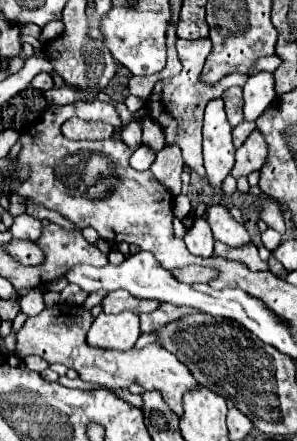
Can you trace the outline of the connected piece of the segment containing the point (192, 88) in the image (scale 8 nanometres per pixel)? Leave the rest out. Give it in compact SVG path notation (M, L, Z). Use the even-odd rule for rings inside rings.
M209 38L177 40L177 52L179 52L179 60L183 64L181 74L157 82L151 98L147 100L147 108L149 108L149 116L163 128L167 142L177 142L181 146L185 166L191 168L191 170L195 170L199 176L205 176L202 156L203 110L205 110L205 106L207 106L209 100L221 98L221 94L227 88L231 88L231 86L245 86L247 74L233 72L233 74L227 74L225 78L221 78L215 84L203 82L201 80L201 70L203 70L207 54L211 52Z

